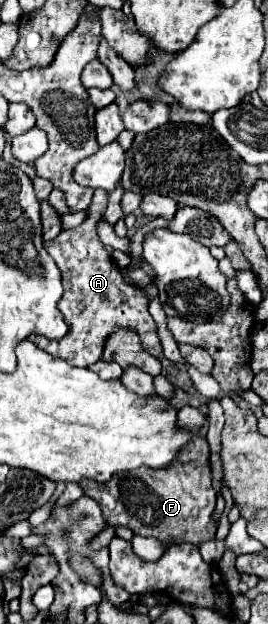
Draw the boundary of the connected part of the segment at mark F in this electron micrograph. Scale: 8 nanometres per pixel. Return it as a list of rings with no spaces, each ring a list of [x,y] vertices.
[[[182,407],[178,423],[194,429],[194,439],[180,451],[180,459],[170,467],[140,467],[136,471],[116,473],[108,483],[96,483],[90,479],[80,483],[84,493],[102,507],[102,515],[108,525],[126,525],[134,535],[160,539],[168,547],[176,543],[200,545],[214,539],[218,529],[218,519],[214,519],[216,491],[212,487],[212,473],[208,467],[210,451],[206,439],[196,435],[196,429],[204,423],[204,415],[196,407]]]

